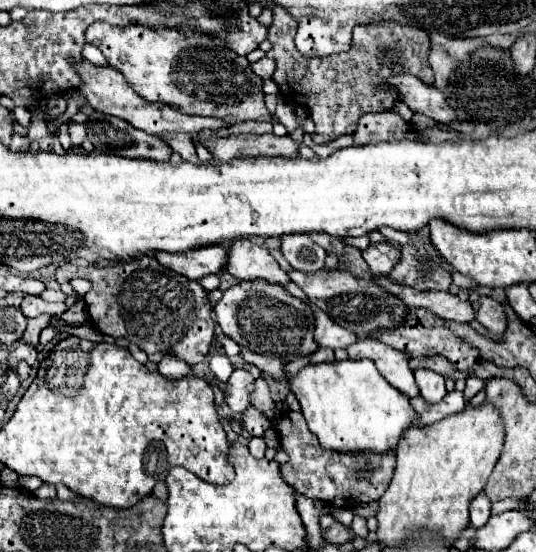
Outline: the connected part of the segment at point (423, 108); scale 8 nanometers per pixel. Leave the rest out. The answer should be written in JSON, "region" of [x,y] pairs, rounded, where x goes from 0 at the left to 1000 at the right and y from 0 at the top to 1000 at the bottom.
{"region":[[[767,134],[733,138],[726,145],[726,152],[737,156],[748,167],[748,181],[774,207],[789,207],[789,210],[797,210],[797,214],[804,214],[804,217],[812,217],[815,225],[826,225],[826,228],[838,228],[853,217],[849,196],[838,192],[830,170],[823,163],[815,163],[812,156],[797,156]]]}

